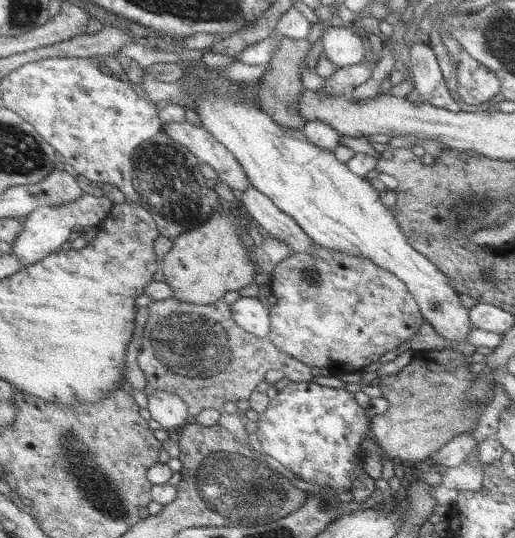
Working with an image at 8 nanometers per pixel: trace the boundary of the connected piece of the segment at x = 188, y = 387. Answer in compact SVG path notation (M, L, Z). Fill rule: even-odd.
M168 298L153 301L145 307L147 309L147 320L140 335L140 346L136 355L136 363L138 364L140 371L144 374L144 381L146 382L143 393L148 397L152 392L161 390L162 392L170 392L170 394L178 396L178 398L184 402L184 405L186 405L190 420L198 415L201 409L208 409L209 407L210 409L214 409L214 411L218 411L220 414L222 413L224 403L231 402L235 405L237 401L248 400L248 397L254 392L256 385L263 381L265 373L268 370L274 369L276 371L280 371L284 374L285 378L290 382L295 383L310 381L313 377L310 374L310 368L300 363L300 361L296 361L296 359L288 357L288 355L282 354L282 351L278 351L278 349L276 349L276 347L274 347L267 338L253 337L252 335L242 331L240 327L236 327L232 321L232 315L230 315L230 307L223 299L217 299L209 304L191 304L178 301L174 298Z

